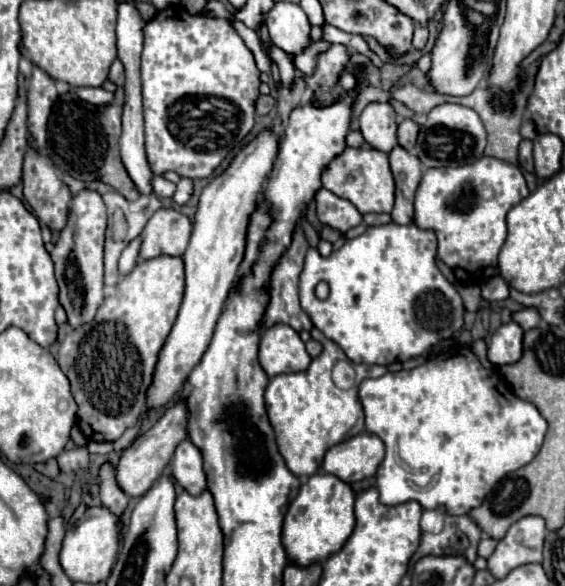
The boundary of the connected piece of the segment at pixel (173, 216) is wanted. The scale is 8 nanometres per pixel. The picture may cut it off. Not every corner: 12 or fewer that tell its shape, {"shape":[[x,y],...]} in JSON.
{"shape":[[157,210],[141,232],[141,258],[183,256],[193,224]]}

